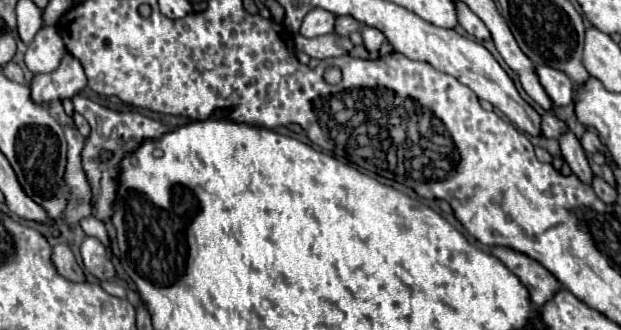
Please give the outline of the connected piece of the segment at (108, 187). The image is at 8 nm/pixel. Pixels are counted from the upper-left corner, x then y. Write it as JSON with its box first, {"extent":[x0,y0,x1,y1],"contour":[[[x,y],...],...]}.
{"extent":[71,95,169,221],"contour":[[[73,95],[71,101],[73,101],[75,111],[81,113],[91,125],[91,135],[89,135],[81,155],[83,155],[83,169],[89,177],[91,191],[93,191],[93,215],[101,221],[109,221],[111,213],[113,213],[113,199],[115,199],[115,193],[117,193],[115,177],[117,177],[121,159],[127,155],[127,151],[135,149],[141,143],[141,139],[159,137],[161,133],[169,131],[169,127],[163,127],[161,121],[153,121],[153,119],[141,115],[141,113],[111,111],[111,109],[107,109],[103,105],[97,105],[95,101],[91,101],[87,97],[81,97],[81,95]]]}

